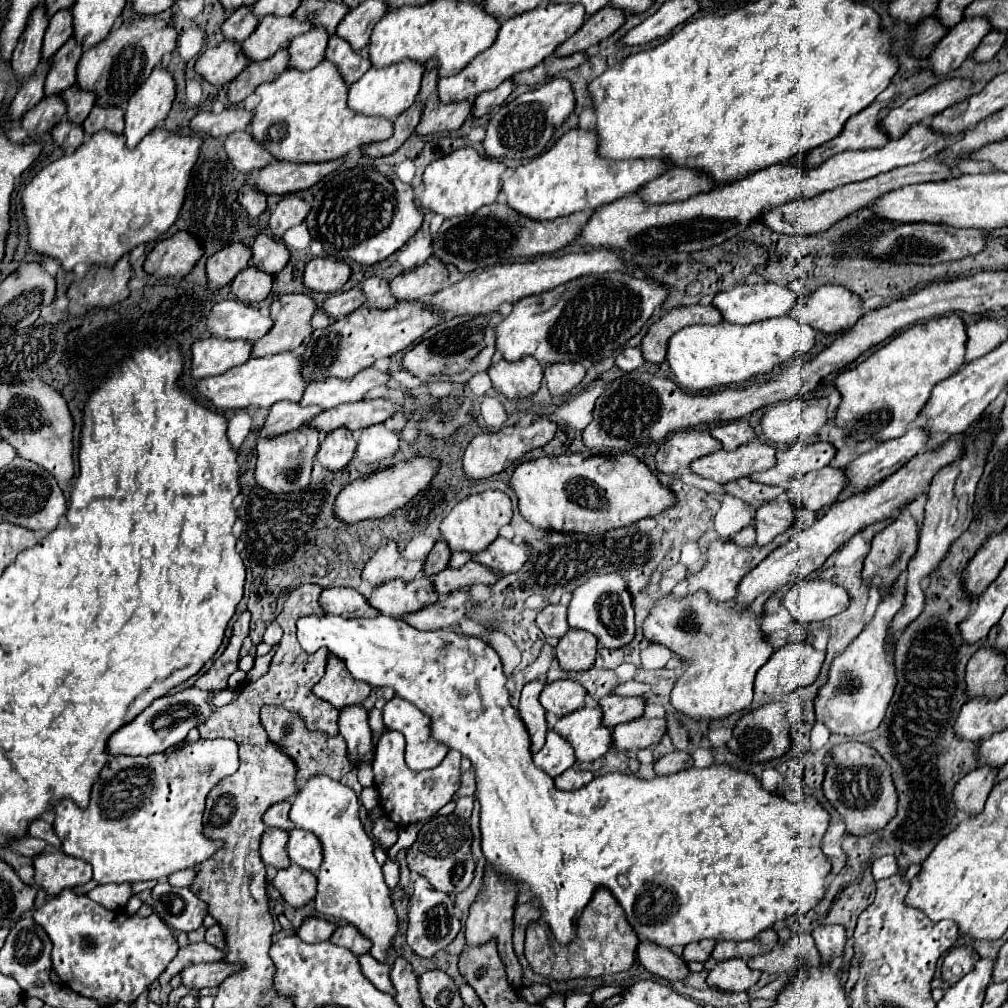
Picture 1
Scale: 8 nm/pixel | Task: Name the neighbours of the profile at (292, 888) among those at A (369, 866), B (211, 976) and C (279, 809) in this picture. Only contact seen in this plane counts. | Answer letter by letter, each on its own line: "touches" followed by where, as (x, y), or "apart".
A: touches (316, 886)
B: apart
C: apart

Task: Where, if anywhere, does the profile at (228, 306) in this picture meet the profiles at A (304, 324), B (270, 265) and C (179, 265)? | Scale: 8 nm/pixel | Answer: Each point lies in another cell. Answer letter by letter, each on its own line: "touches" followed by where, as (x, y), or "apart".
A: touches (270, 331)
B: apart
C: apart

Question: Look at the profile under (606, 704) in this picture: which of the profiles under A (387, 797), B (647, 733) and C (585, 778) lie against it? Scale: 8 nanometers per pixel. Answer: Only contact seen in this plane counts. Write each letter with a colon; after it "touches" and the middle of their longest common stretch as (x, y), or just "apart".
A: apart
B: touches (627, 721)
C: apart

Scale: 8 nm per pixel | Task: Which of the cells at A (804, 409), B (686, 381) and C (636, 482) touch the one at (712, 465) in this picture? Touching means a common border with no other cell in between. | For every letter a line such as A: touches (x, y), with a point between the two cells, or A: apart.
A: touches (769, 442)
B: apart
C: apart

